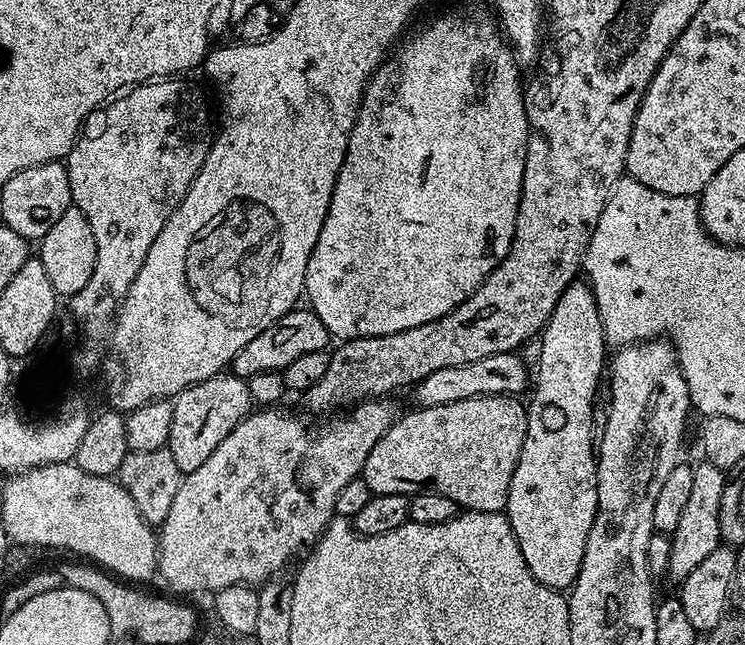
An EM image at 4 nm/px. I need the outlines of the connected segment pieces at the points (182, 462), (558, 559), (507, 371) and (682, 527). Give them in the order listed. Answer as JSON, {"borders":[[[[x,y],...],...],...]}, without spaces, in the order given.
{"borders":[[[[235,374],[211,376],[186,390],[182,390],[172,400],[174,419],[170,426],[168,449],[174,454],[174,462],[178,462],[181,473],[187,474],[198,470],[214,449],[238,422],[242,422],[253,407],[248,393],[248,382],[245,377]]],[[[577,278],[562,290],[562,298],[558,298],[558,306],[554,306],[545,322],[539,340],[540,369],[537,372],[535,369],[534,387],[530,392],[532,401],[526,404],[528,437],[522,442],[522,454],[518,458],[514,478],[510,478],[510,494],[504,512],[514,530],[514,538],[518,538],[518,550],[522,550],[522,558],[526,558],[530,574],[548,588],[568,590],[578,578],[578,570],[586,554],[586,538],[590,534],[590,526],[594,526],[598,506],[598,452],[594,447],[594,436],[592,440],[592,403],[600,388],[600,375],[606,372],[606,341],[596,299],[587,282]]],[[[499,352],[490,354],[490,358],[478,358],[478,362],[466,362],[462,366],[446,366],[442,370],[434,370],[434,374],[426,374],[424,380],[419,380],[411,389],[413,405],[416,408],[429,408],[430,406],[450,406],[450,402],[462,402],[466,398],[479,396],[514,396],[519,397],[520,392],[527,393],[530,388],[530,368],[524,365],[524,360],[516,352]]],[[[700,462],[692,469],[690,498],[679,515],[678,526],[669,539],[669,562],[666,571],[675,582],[683,581],[696,566],[703,562],[714,550],[721,547],[718,530],[718,510],[722,506],[722,490],[726,483],[726,472],[707,462]]]]}

